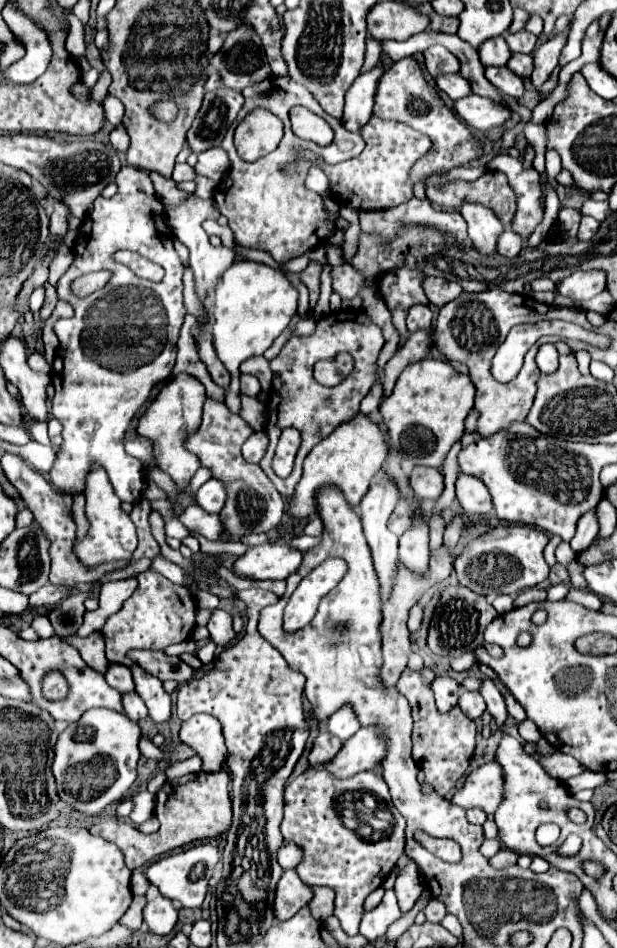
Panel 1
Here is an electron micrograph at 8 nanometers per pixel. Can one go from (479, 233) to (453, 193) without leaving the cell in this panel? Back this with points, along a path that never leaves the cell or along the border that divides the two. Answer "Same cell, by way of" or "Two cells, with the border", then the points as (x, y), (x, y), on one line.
Two cells, with the border (460, 211), (466, 202), (481, 204), (494, 212), (495, 217), (498, 217), (498, 220), (506, 226)

